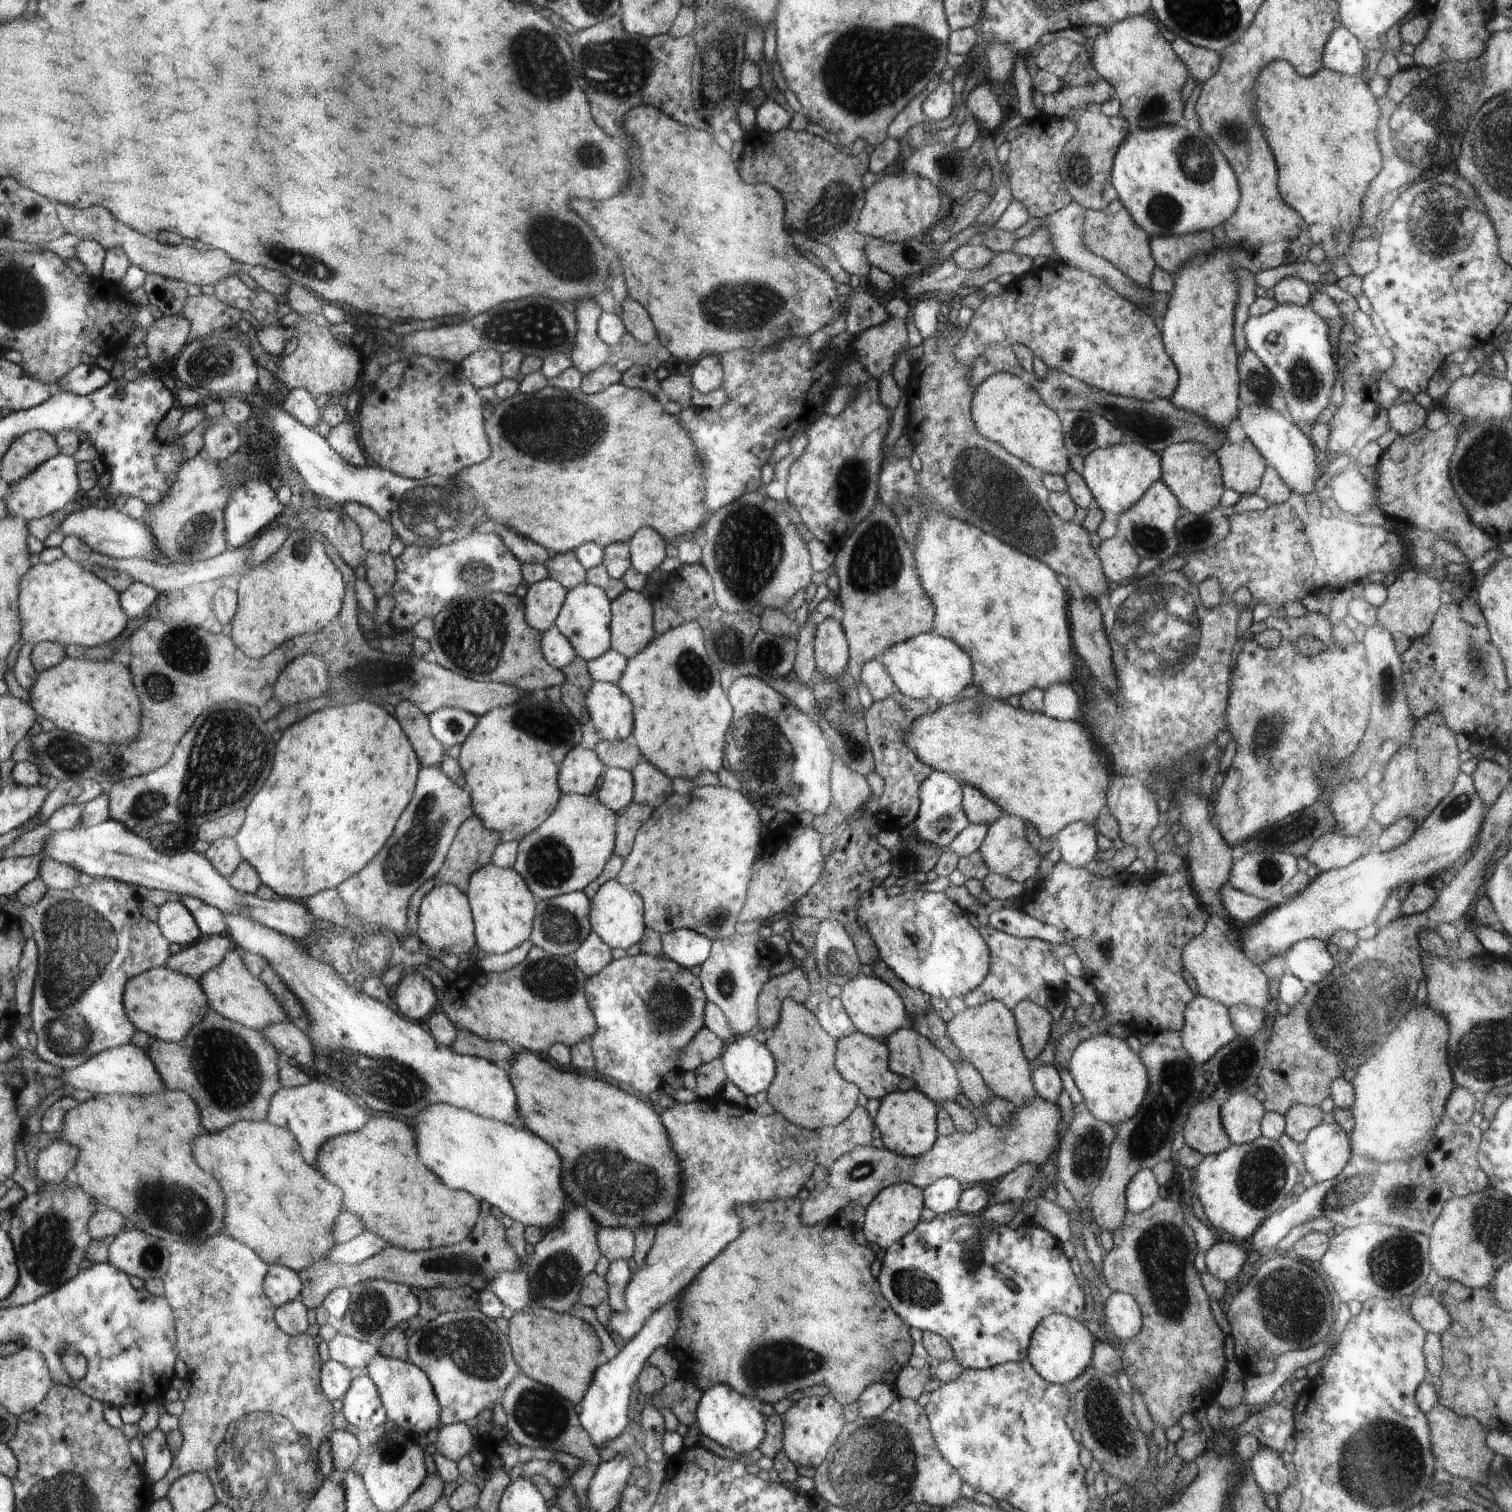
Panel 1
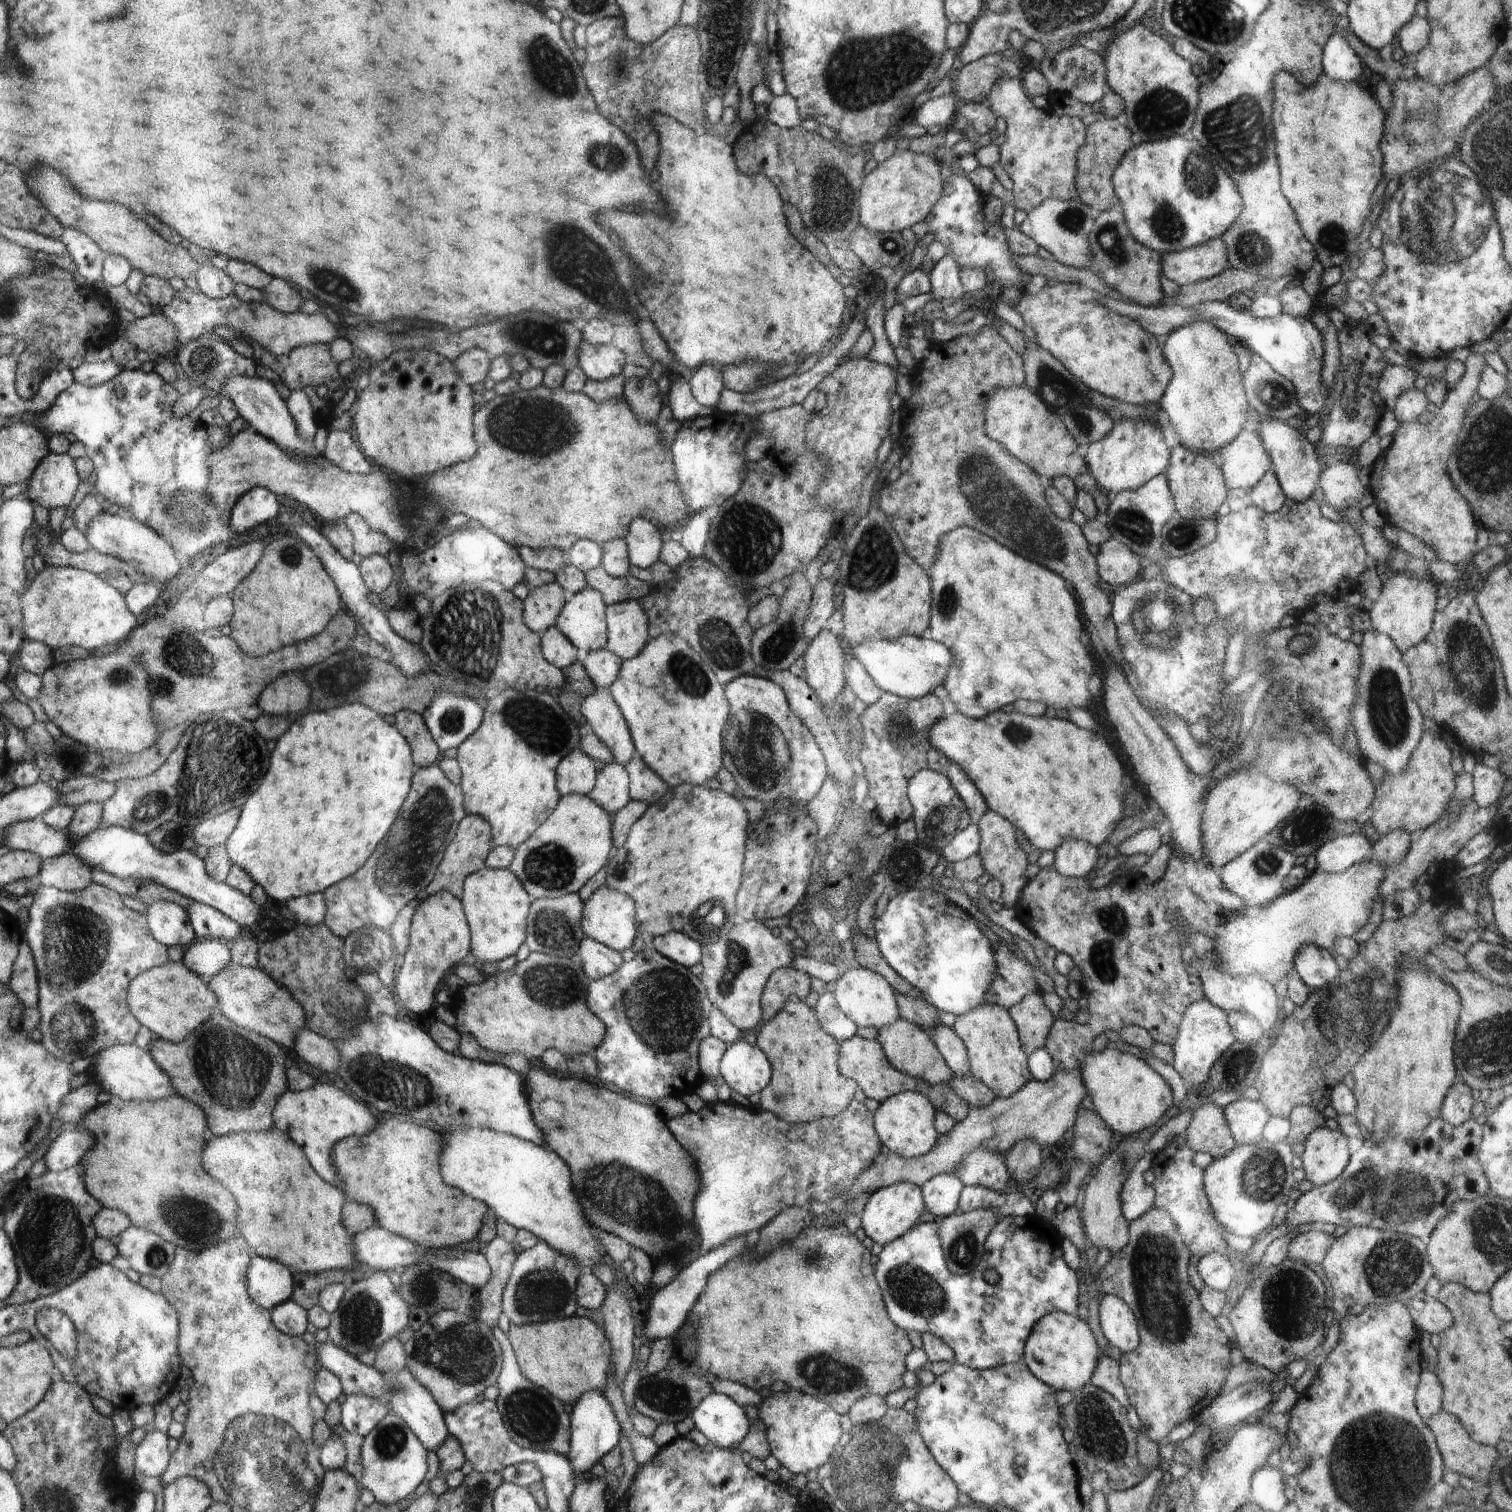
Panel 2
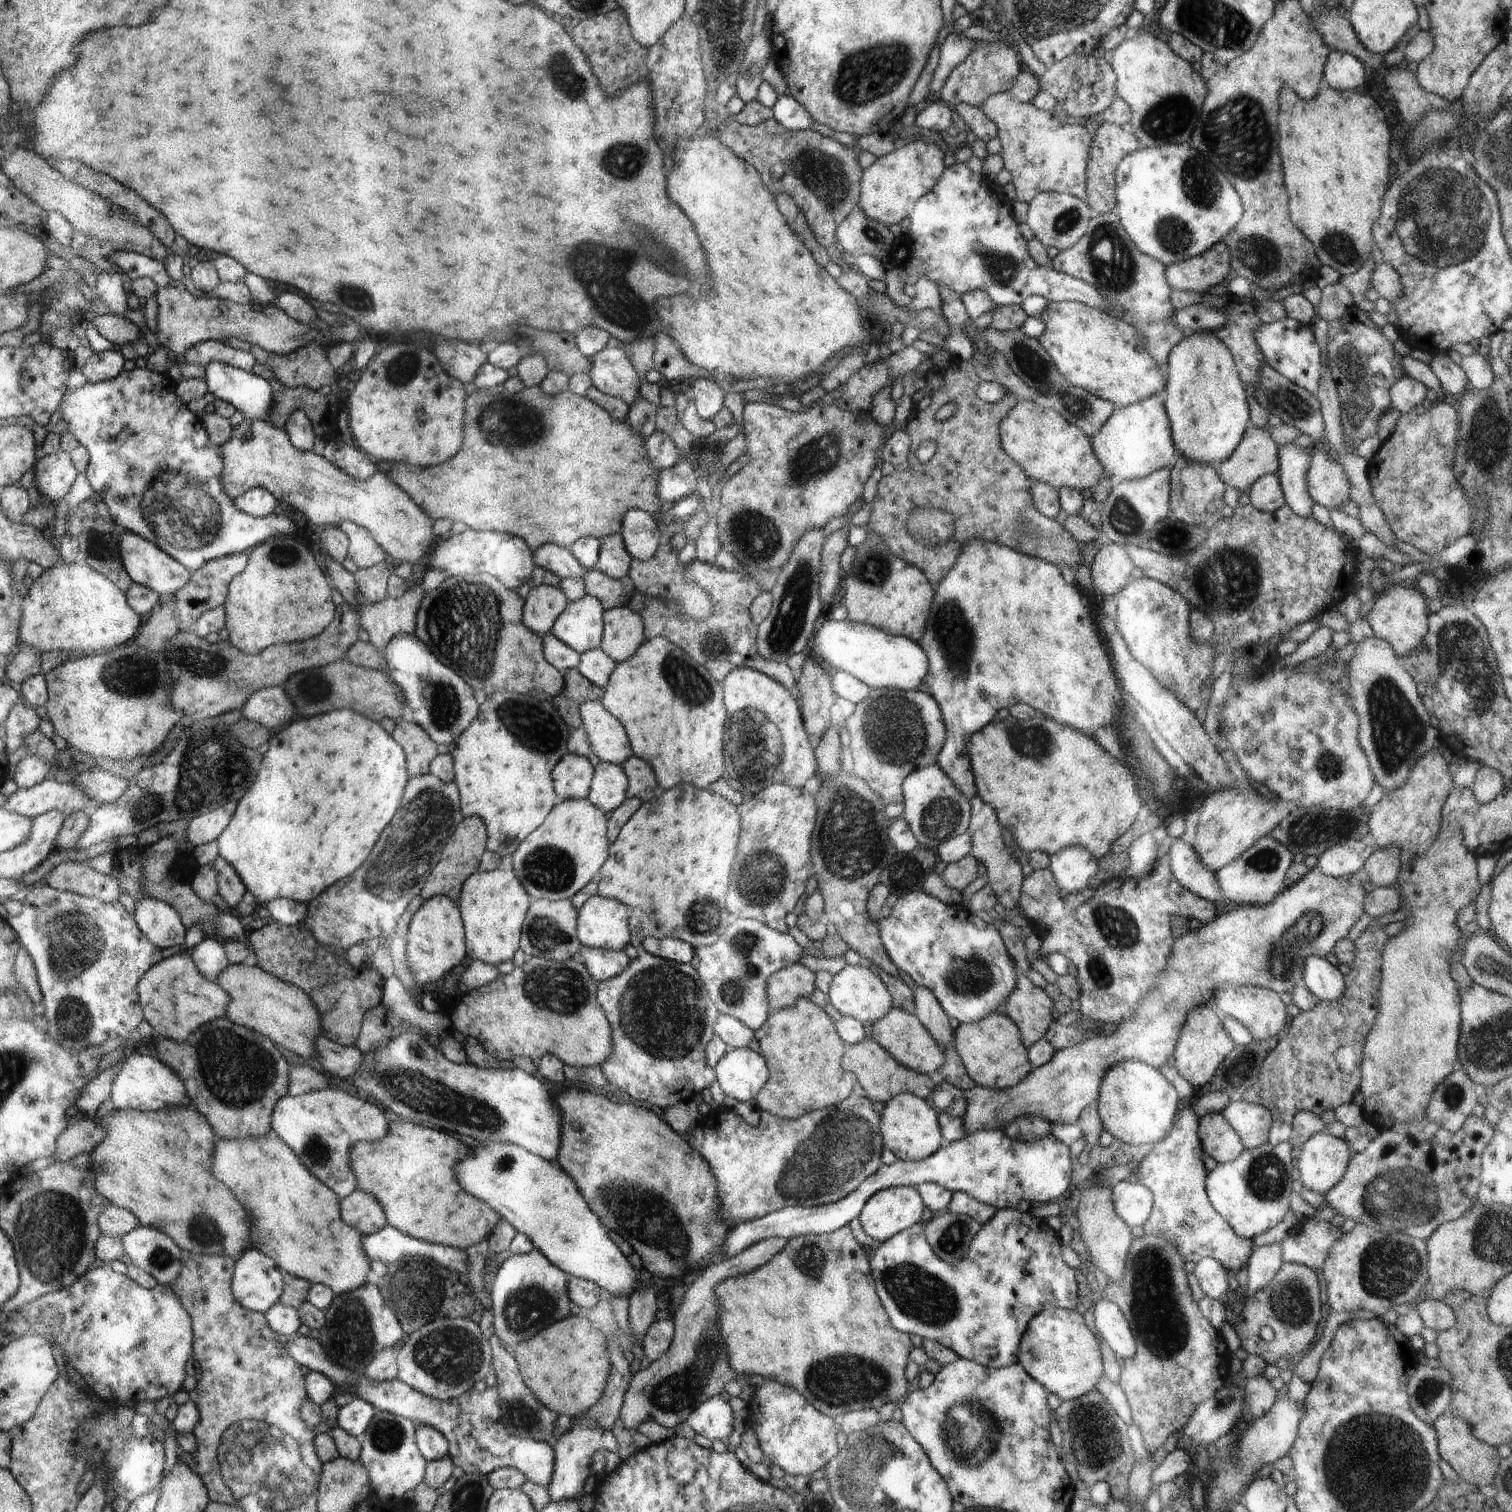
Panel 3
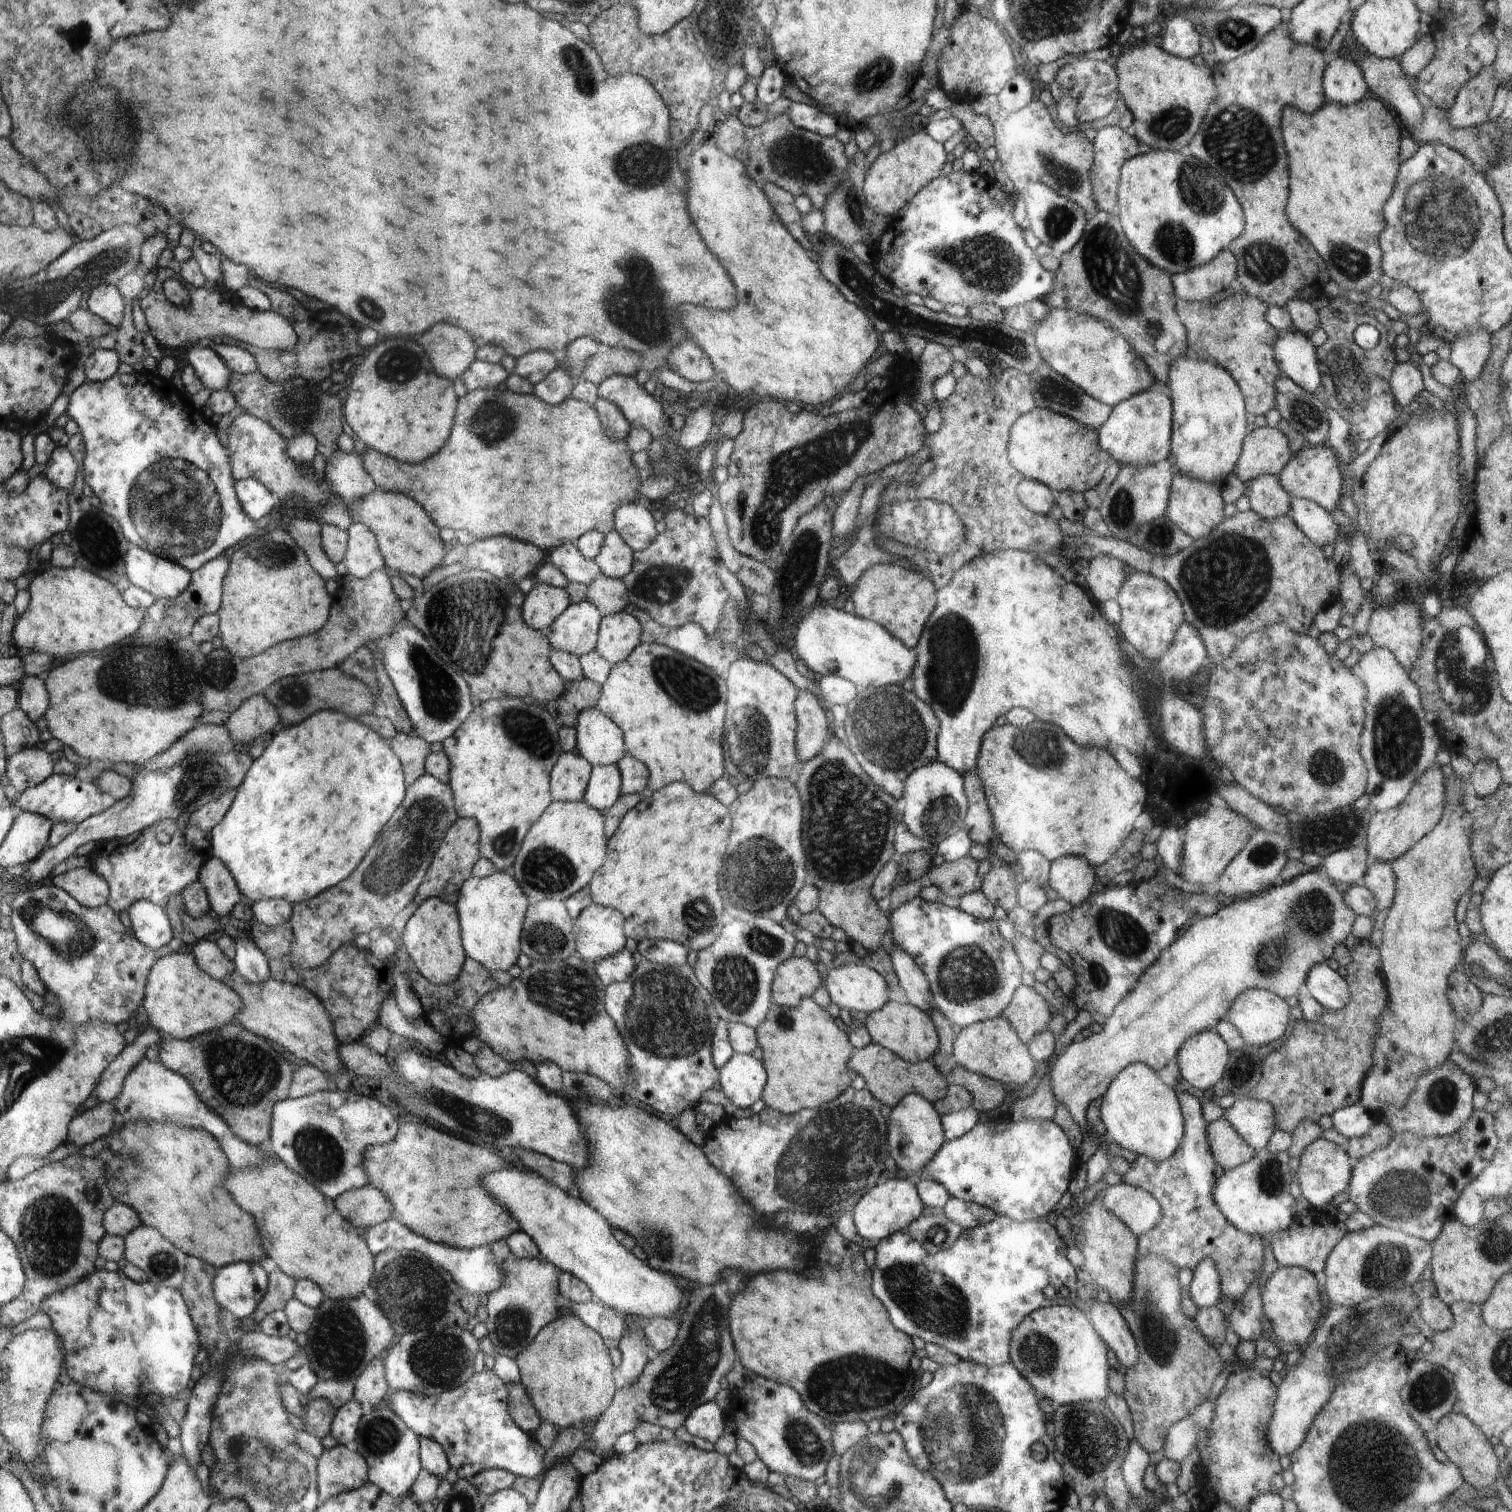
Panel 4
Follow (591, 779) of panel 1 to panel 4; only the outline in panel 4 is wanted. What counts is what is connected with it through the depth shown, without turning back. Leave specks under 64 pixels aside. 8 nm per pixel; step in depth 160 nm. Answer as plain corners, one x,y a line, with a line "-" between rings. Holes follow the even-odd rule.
573,751
560,754
550,775
552,800
582,801
590,784
590,762

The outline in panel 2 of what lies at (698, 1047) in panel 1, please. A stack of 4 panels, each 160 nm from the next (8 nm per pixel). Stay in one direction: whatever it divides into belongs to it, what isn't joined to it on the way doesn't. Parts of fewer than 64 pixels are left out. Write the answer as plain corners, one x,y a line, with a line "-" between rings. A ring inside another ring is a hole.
712,1036
704,1040
704,1048
700,1048
700,1068
704,1068
704,1074
708,1081
717,1090
717,1101
730,1102
731,1088
726,1084
720,1074
720,1059
726,1050
727,1044

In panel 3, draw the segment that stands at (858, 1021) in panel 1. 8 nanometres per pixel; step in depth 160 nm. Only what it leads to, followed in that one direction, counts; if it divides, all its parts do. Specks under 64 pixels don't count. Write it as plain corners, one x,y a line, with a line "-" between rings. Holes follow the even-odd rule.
866,963
846,965
837,972
827,993
828,1006
838,1015
859,1020
861,1023
884,1019
893,1008
892,997
880,977

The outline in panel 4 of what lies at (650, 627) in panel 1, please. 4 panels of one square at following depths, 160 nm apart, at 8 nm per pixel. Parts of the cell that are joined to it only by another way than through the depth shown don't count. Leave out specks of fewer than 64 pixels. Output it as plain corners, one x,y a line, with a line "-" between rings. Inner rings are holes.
624,610
604,616
596,652
613,667
626,660
640,642
642,624
632,613

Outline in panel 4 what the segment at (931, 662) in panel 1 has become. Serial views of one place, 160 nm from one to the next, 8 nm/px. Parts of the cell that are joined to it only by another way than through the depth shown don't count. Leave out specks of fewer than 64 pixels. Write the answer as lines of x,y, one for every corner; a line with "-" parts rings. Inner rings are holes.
818,602
805,619
797,626
790,646
795,658
802,660
810,671
816,674
838,675
850,680
856,686
891,686
900,685
903,680
910,678
917,664
917,652
909,649
901,640
893,637
891,633
870,619
863,619
840,610
827,602

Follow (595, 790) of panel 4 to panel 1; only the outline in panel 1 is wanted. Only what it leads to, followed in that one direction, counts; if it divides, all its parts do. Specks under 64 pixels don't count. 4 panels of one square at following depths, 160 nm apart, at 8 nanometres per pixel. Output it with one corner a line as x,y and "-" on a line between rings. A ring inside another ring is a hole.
608,767
604,773
604,780
594,795
614,812
626,808
632,802
632,788
635,788
632,775
629,770

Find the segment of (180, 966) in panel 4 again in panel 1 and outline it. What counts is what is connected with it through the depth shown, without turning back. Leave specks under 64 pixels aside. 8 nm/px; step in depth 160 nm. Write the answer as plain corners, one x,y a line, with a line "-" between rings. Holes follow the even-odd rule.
167,966
154,967
136,975
127,982
124,1005
127,1016
136,1030
146,1032
151,1039
162,1039
166,1042
182,1040
188,1030
198,1022
209,1010
207,993
202,989
199,981
192,977
174,972

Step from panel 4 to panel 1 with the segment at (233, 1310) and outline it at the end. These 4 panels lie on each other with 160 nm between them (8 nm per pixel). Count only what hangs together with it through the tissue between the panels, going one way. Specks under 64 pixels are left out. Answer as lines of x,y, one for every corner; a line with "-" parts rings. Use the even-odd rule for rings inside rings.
282,1265
269,1266
263,1288
276,1308
300,1298
300,1279
296,1271

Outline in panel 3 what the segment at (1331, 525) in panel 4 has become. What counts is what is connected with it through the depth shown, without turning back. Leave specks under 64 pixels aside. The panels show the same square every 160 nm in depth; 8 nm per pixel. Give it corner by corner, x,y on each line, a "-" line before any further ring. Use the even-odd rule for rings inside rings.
1287,443
1278,446
1277,455
1277,475
1285,496
1285,504
1298,516
1310,516
1315,504
1307,489
1307,472
1311,465
1312,449

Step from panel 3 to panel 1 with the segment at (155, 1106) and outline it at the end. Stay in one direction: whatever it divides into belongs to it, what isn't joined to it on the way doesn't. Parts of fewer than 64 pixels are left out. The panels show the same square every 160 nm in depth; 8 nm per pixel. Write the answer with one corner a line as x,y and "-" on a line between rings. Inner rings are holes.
129,1044
92,1055
86,1063
82,1063
79,1067
65,1070
62,1077
66,1085
72,1086
76,1090
88,1090
92,1094
100,1094
100,1092
102,1094
114,1094
114,1092
152,1094
162,1084
158,1072
146,1050

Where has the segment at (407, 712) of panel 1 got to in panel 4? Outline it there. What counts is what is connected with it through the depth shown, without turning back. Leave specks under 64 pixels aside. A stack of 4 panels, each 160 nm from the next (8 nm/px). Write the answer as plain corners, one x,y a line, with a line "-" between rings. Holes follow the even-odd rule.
398,731
389,743
403,763
403,772
408,785
426,773
425,762
431,753
429,742
414,732

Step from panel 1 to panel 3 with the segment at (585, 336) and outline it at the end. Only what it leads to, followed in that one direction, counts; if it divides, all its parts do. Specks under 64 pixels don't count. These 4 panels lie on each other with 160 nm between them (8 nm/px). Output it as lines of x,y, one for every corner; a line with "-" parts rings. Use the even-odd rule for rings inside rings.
615,345
603,348
591,360
591,381
600,392
623,398
629,406
640,394
641,378
626,353

